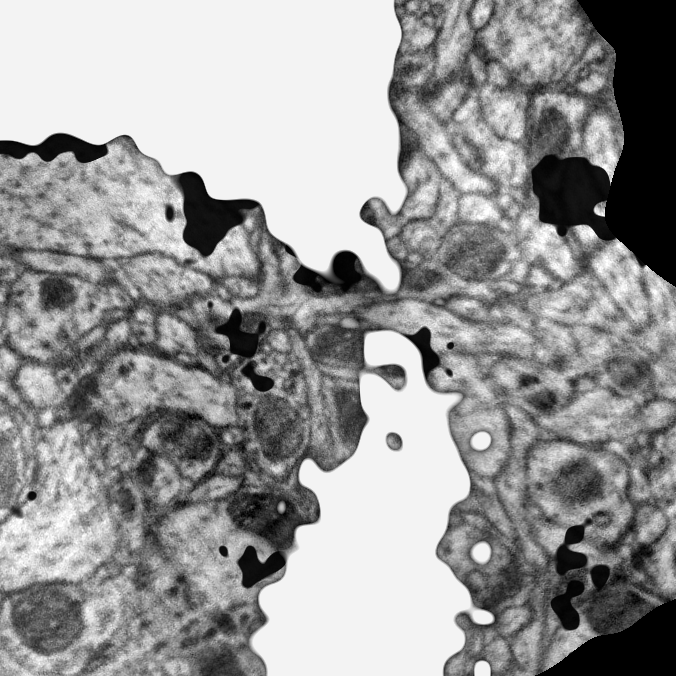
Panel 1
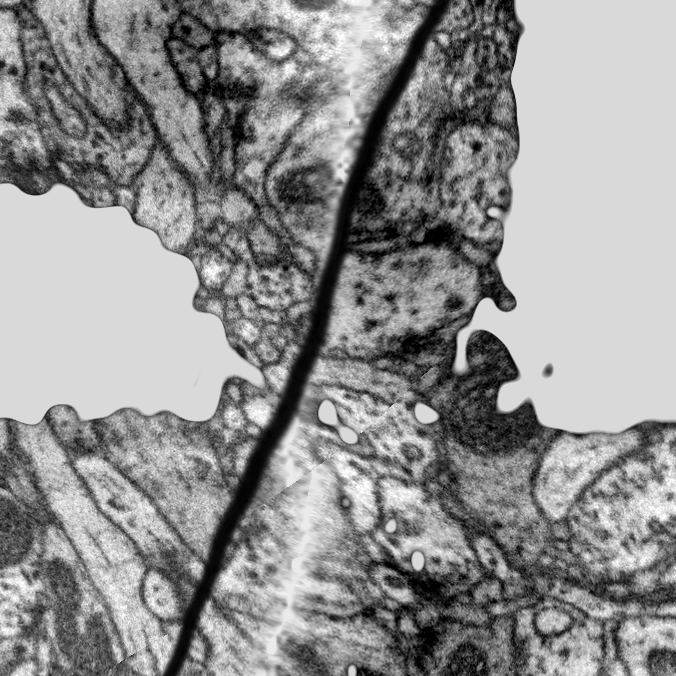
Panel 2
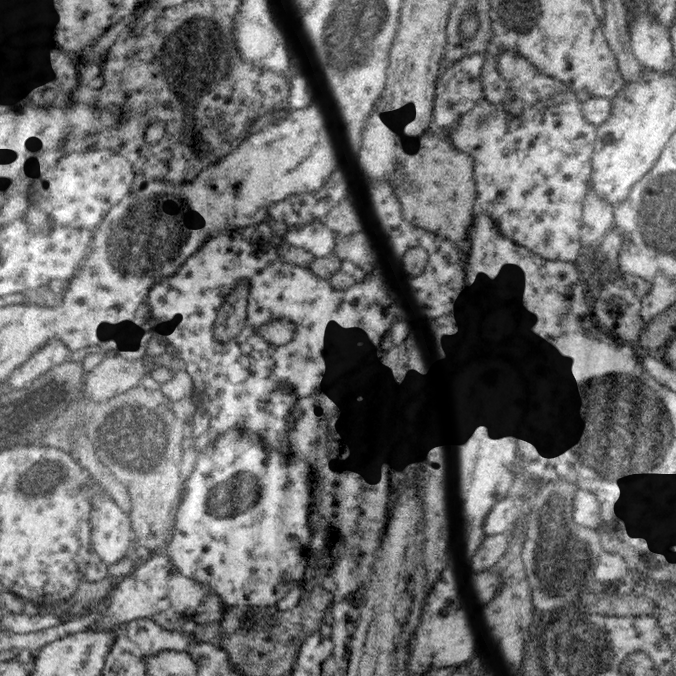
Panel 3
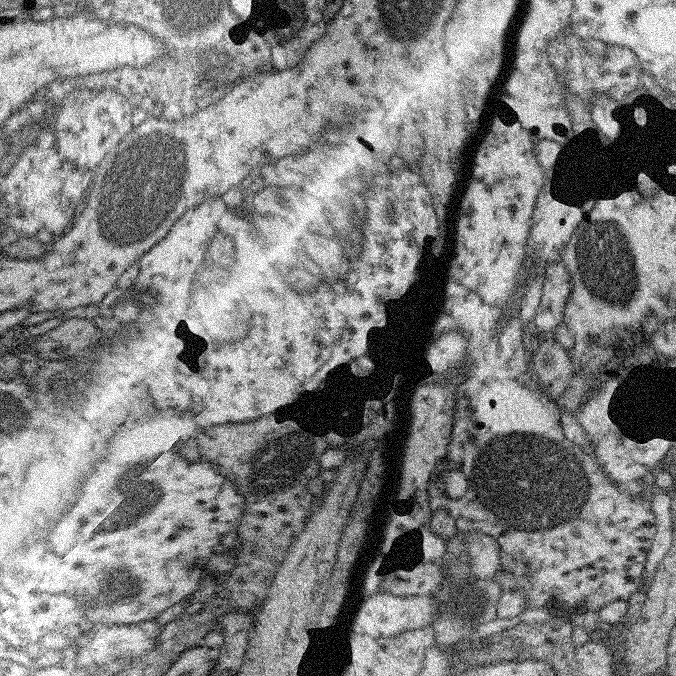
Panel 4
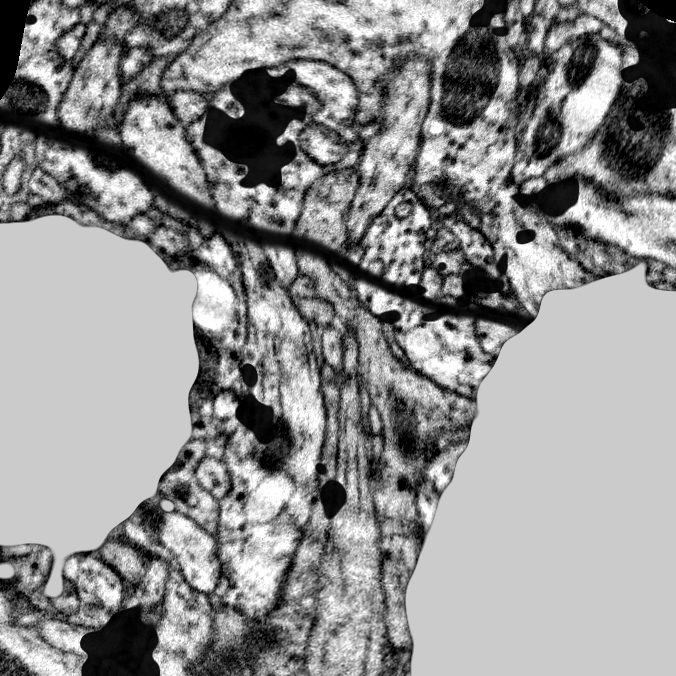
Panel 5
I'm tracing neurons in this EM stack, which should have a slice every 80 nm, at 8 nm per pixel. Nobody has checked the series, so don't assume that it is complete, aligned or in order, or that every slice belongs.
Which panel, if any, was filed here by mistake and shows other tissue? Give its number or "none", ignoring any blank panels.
1

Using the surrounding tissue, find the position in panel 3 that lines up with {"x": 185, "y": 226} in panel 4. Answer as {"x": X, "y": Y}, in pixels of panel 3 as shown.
{"x": 200, "y": 266}

